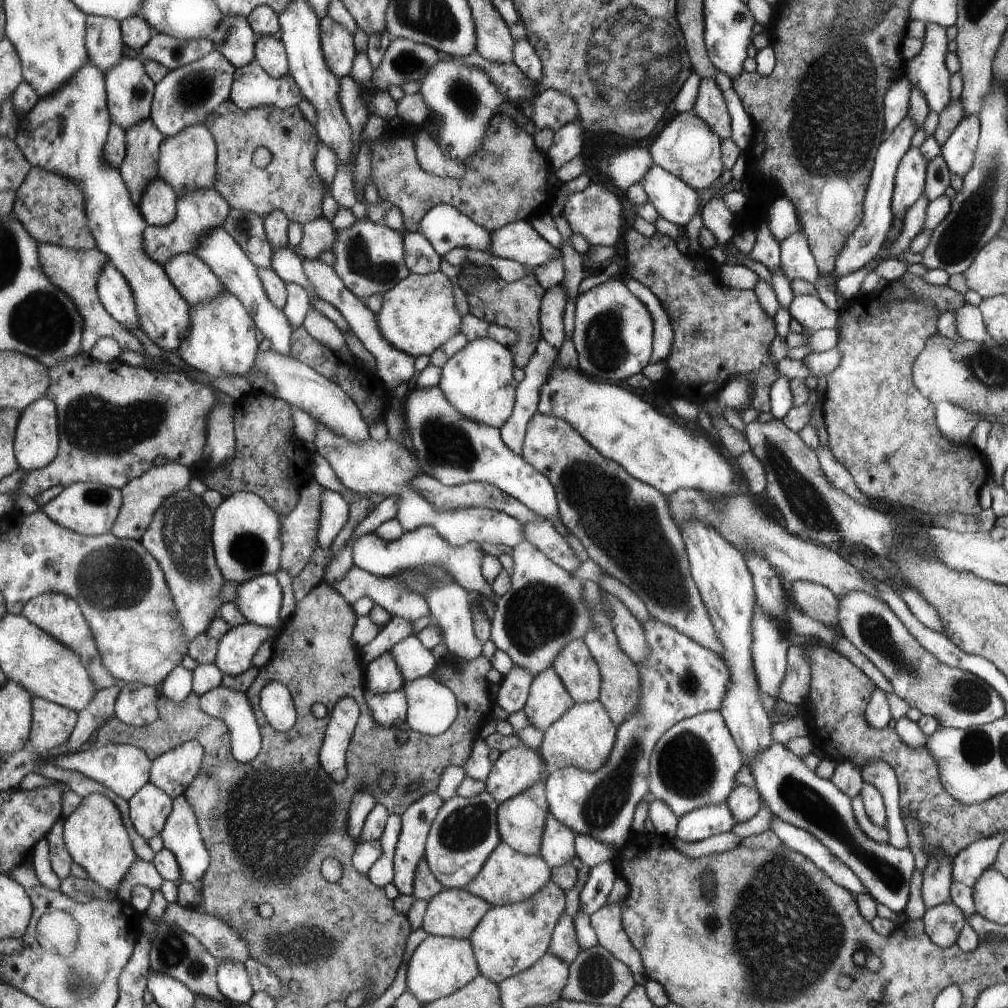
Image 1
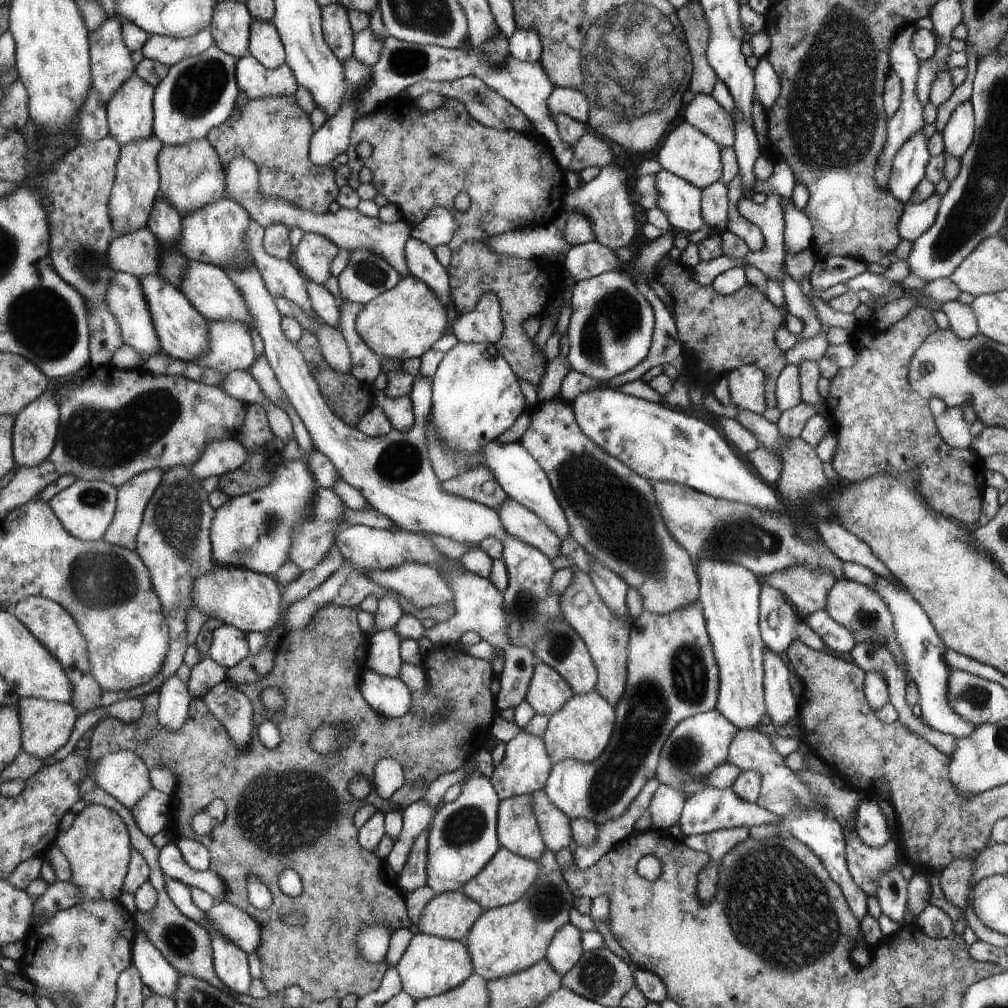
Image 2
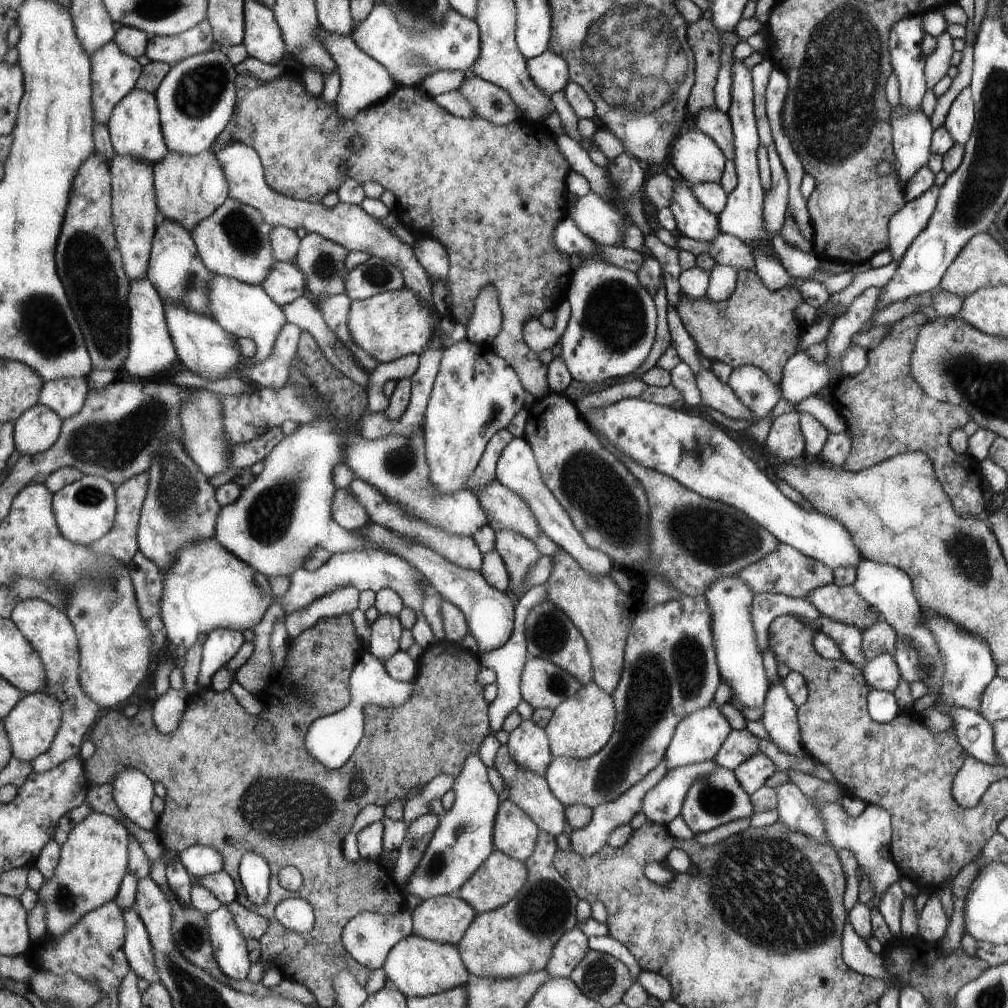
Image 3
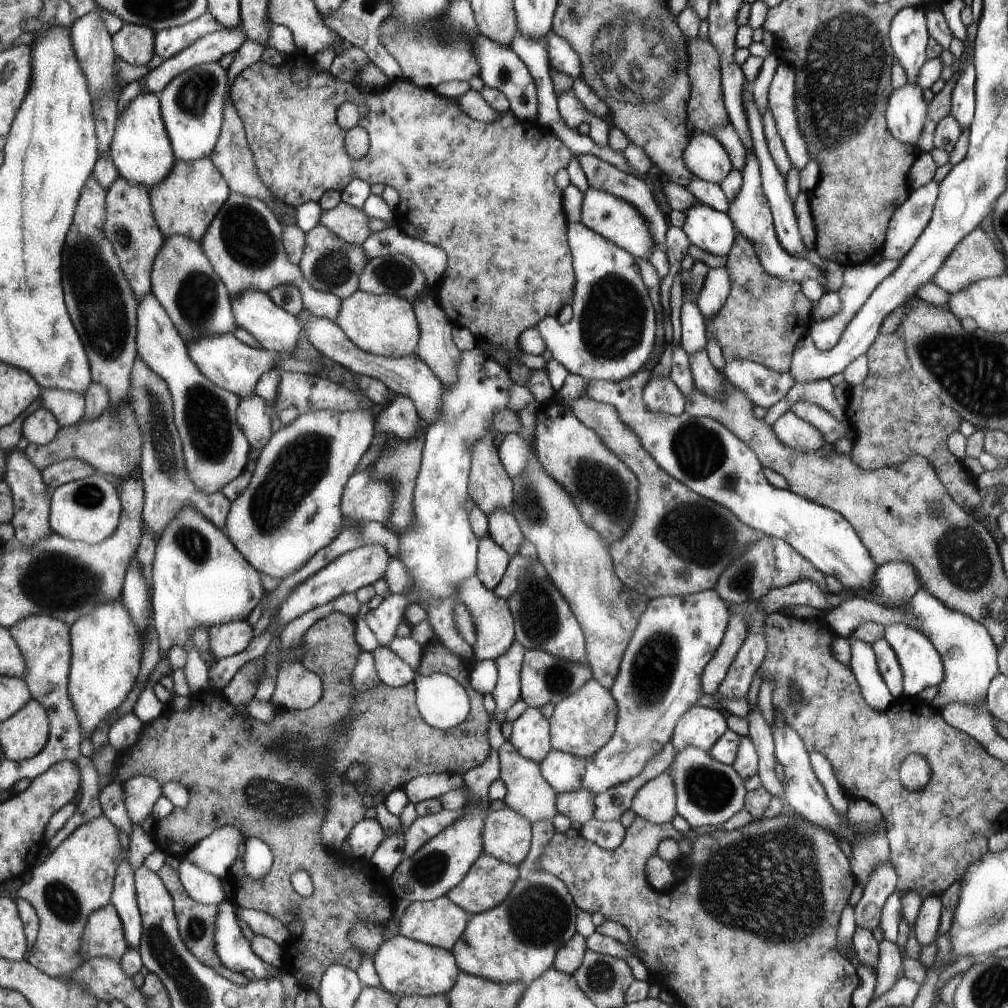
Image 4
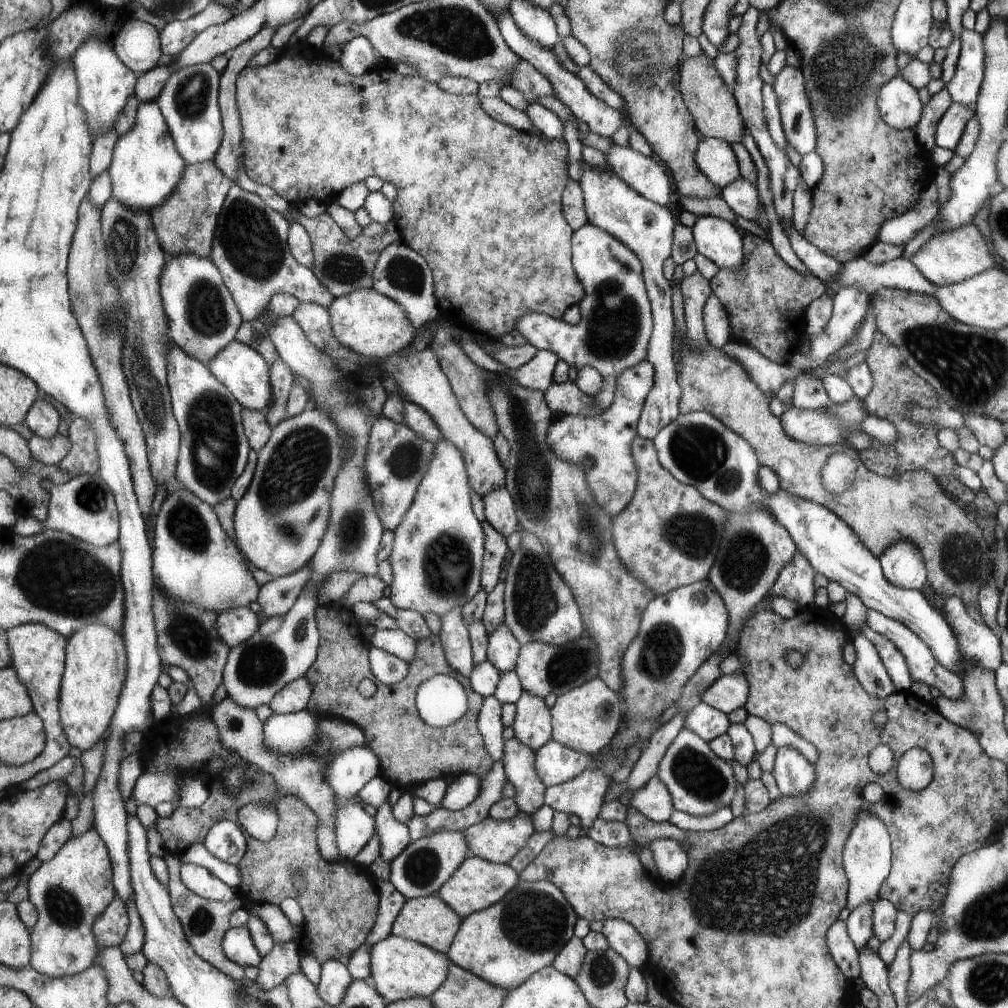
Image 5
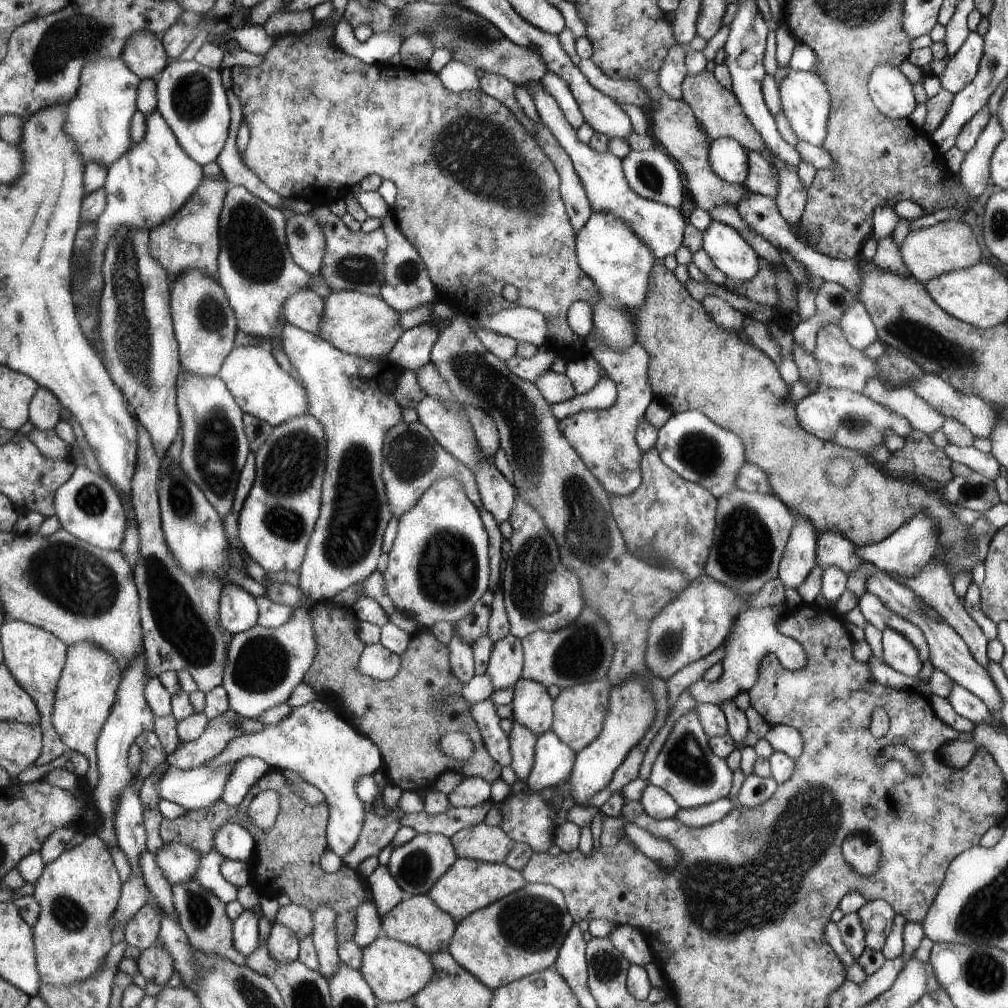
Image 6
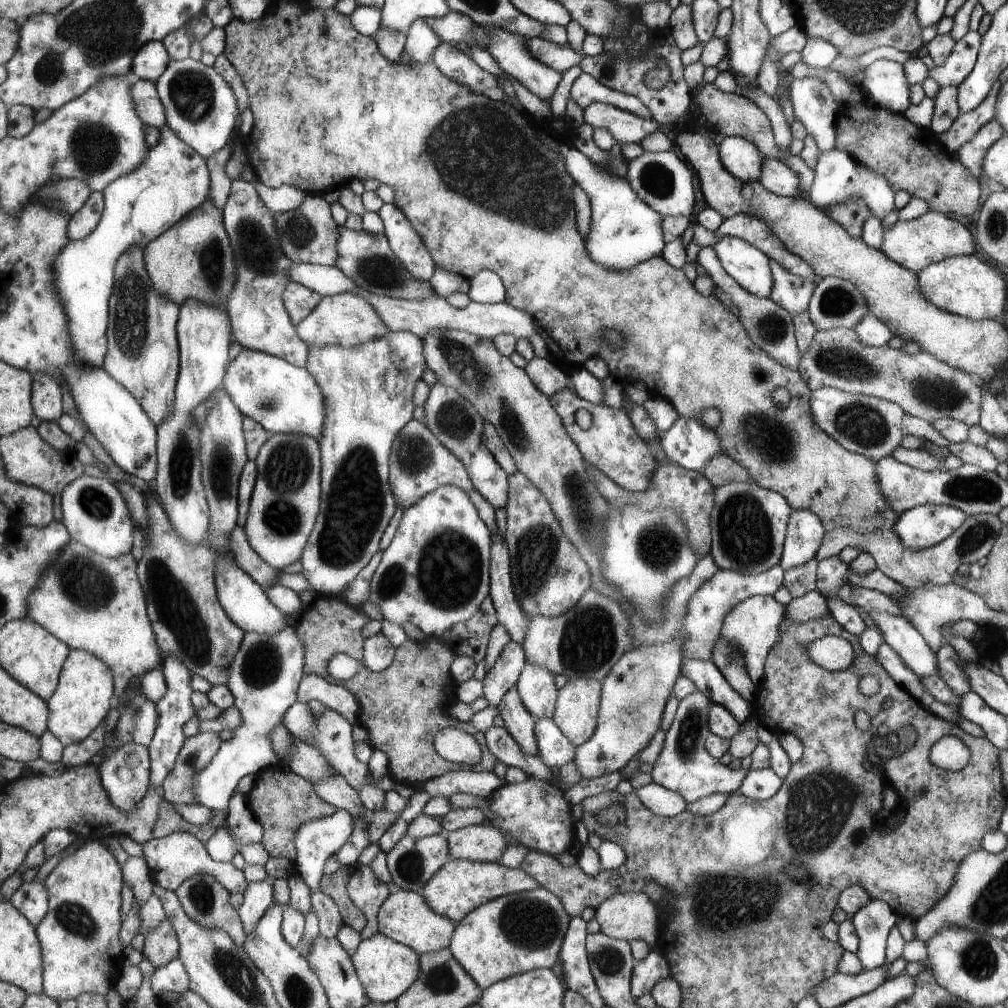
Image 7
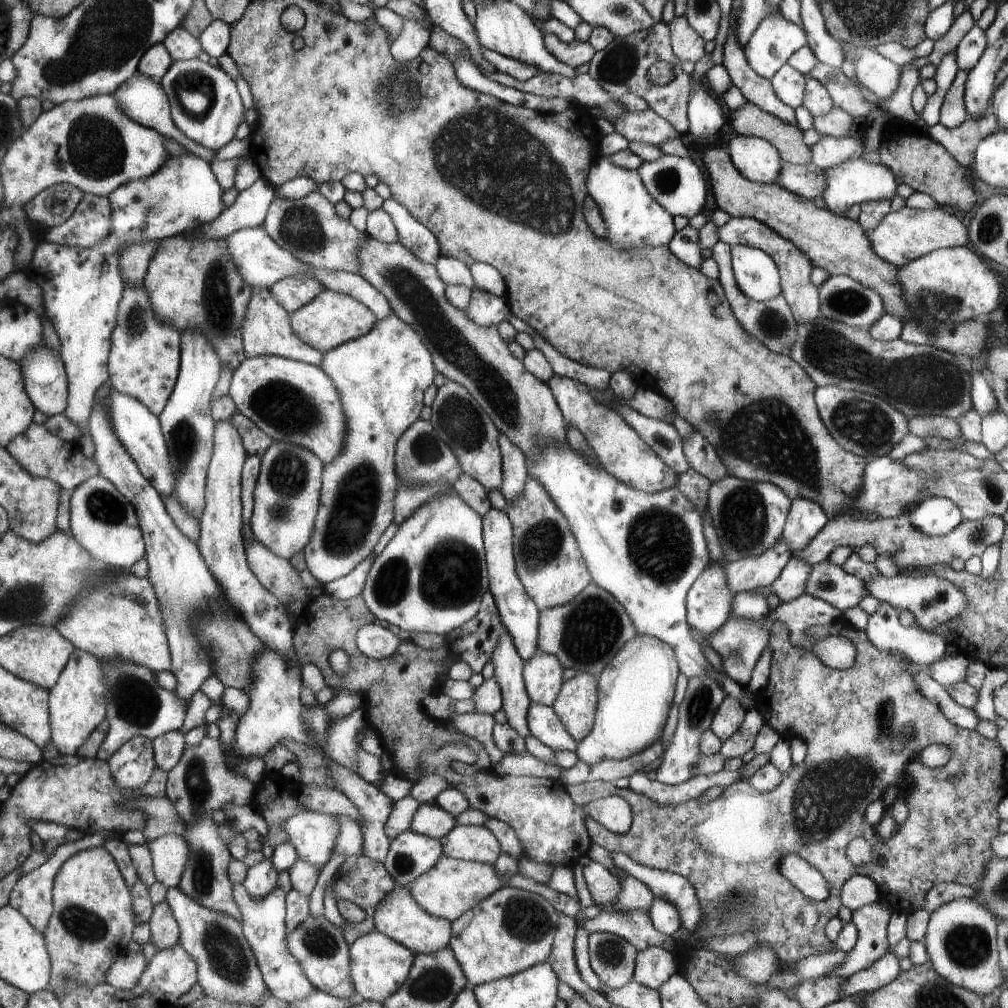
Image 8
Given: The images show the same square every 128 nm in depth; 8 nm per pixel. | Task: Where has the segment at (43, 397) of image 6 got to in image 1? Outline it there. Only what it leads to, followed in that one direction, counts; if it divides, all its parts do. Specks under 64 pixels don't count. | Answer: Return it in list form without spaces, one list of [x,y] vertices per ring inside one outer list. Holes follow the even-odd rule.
[[[49,396],[33,402],[22,412],[15,436],[15,452],[19,466],[25,471],[37,471],[57,459],[61,441],[58,407]]]

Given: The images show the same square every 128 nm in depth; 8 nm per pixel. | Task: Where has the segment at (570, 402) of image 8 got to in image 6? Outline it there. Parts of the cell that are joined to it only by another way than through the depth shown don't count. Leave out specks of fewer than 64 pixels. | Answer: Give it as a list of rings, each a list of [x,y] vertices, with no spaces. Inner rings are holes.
[[[589,332],[584,340],[585,351],[591,353],[614,383],[617,391],[615,402],[606,409],[579,411],[559,421],[561,434],[576,449],[589,472],[600,481],[604,491],[613,496],[631,495],[640,486],[640,460],[643,450],[636,443],[636,428],[643,420],[648,404],[655,398],[648,379],[648,352],[637,342],[627,351],[617,352],[601,345]]]

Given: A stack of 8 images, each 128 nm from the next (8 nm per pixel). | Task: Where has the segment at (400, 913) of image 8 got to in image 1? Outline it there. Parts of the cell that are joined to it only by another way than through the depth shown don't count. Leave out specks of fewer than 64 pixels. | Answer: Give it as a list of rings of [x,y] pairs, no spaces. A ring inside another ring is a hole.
[[[442,889],[427,901],[421,927],[427,935],[468,939],[491,906],[464,889]]]

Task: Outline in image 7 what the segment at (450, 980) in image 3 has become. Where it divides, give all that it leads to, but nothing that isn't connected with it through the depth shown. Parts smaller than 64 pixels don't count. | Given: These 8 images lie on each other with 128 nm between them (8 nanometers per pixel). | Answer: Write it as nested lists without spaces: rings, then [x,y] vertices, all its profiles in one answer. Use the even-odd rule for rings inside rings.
[[[379,932],[361,940],[351,959],[369,1000],[378,1003],[394,1001],[418,978],[420,968],[418,954],[412,948],[391,940]]]

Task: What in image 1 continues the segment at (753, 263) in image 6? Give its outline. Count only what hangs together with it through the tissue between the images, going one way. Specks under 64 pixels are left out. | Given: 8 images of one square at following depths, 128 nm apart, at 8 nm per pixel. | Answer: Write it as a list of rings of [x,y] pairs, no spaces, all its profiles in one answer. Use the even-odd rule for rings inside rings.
[[[655,164],[647,168],[640,182],[659,217],[680,228],[685,229],[689,218],[702,206],[699,191]]]

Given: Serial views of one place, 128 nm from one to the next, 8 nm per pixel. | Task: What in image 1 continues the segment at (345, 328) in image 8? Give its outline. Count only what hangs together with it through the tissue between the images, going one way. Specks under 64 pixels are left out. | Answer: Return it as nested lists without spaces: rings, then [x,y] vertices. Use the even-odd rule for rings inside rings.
[[[440,270],[433,274],[417,275],[410,273],[402,279],[394,288],[389,288],[381,295],[381,308],[375,312],[375,326],[379,330],[379,334],[383,336],[385,342],[401,352],[413,356],[420,355],[429,357],[429,354],[435,348],[441,347],[451,338],[460,332],[461,316],[455,308],[455,300],[453,300],[453,286],[449,282],[449,278],[444,276]]]

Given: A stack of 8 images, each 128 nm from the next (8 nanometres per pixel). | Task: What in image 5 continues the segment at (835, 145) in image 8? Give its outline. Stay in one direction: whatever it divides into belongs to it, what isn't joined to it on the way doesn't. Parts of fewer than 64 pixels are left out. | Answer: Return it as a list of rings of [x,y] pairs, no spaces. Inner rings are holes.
[[[785,66],[774,76],[772,88],[779,106],[780,122],[789,146],[800,156],[814,150],[817,140],[813,110],[805,94],[805,78],[800,70]]]

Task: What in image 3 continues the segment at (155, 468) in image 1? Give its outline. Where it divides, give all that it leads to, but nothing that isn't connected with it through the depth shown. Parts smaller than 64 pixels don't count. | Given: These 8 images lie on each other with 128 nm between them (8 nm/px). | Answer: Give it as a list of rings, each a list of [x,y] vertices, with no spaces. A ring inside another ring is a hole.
[[[141,472],[117,487],[118,510],[115,526],[101,540],[91,546],[95,554],[113,556],[121,564],[129,566],[129,560],[139,550],[137,531],[139,530],[140,509],[147,495],[148,472]]]

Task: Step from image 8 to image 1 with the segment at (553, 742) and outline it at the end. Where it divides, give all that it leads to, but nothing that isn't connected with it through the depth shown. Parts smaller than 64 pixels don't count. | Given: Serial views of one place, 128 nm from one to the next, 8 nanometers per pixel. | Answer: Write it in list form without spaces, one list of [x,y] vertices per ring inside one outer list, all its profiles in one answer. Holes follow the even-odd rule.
[[[650,617],[643,622],[647,656],[637,662],[639,700],[637,712],[616,726],[616,743],[605,764],[585,772],[575,766],[557,768],[545,780],[548,812],[575,834],[591,836],[611,848],[623,848],[631,830],[635,804],[647,792],[647,758],[669,728],[685,718],[720,708],[729,683],[724,662],[709,648]]]

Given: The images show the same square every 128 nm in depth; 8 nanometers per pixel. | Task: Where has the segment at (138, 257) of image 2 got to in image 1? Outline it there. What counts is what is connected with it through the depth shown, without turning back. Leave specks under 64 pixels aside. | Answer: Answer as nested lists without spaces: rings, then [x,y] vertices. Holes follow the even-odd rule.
[[[215,189],[187,192],[185,196],[176,198],[176,219],[165,226],[145,226],[143,244],[141,244],[143,252],[161,268],[164,268],[165,262],[169,262],[169,259],[177,254],[183,252],[195,254],[201,236],[205,236],[213,228],[221,228],[227,220],[225,216],[229,216],[231,211],[228,202]],[[40,244],[41,262],[43,262],[43,268],[45,272],[49,274],[49,278],[53,280],[53,284],[57,284],[59,288],[63,288],[73,300],[75,304],[79,306],[79,312],[83,314],[85,318],[85,332],[83,332],[83,346],[82,351],[89,354],[93,350],[93,346],[97,345],[97,342],[105,336],[115,338],[124,350],[131,350],[144,355],[143,347],[139,340],[130,334],[121,326],[103,306],[98,297],[98,284],[103,270],[107,264],[111,264],[111,258],[95,248],[95,250],[85,250],[85,252],[79,252],[79,250],[69,250],[69,248],[63,248],[63,246],[55,246],[55,244]]]

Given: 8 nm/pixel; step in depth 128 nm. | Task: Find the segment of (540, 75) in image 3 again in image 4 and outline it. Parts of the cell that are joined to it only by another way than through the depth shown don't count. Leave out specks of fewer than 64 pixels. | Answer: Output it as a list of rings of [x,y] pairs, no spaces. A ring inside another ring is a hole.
[[[554,33],[549,34],[547,40],[547,56],[549,56],[549,67],[557,72],[563,72],[567,76],[575,79],[581,75],[581,63],[584,62],[579,54],[571,47],[571,44],[556,36]]]

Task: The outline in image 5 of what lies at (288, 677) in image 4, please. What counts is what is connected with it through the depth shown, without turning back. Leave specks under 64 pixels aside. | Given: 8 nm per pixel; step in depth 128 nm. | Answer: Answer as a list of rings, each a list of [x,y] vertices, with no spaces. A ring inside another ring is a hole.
[[[305,676],[295,678],[275,694],[268,706],[273,713],[284,714],[302,710],[309,703],[311,688]]]

